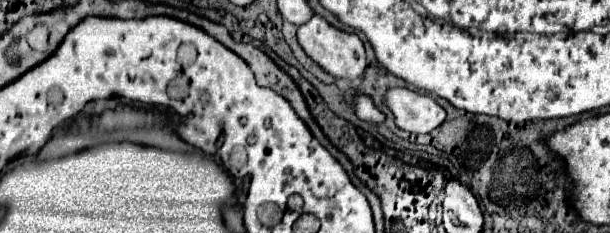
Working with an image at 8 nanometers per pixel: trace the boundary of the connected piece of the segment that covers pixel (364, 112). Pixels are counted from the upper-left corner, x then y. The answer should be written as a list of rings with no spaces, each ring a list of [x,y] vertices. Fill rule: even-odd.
[[[358,95],[358,117],[368,123],[384,123],[384,115],[376,109],[376,105],[366,95]]]

